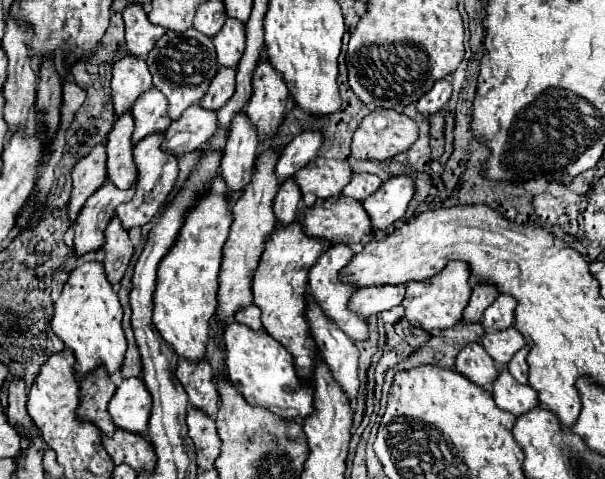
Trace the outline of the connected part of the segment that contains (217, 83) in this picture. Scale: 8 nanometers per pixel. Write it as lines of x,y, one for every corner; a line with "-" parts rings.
220,65
214,81
210,83
208,93
202,97
200,103
206,109
214,109
214,111
220,109
234,93
234,75
236,75
234,69
226,69
224,65

